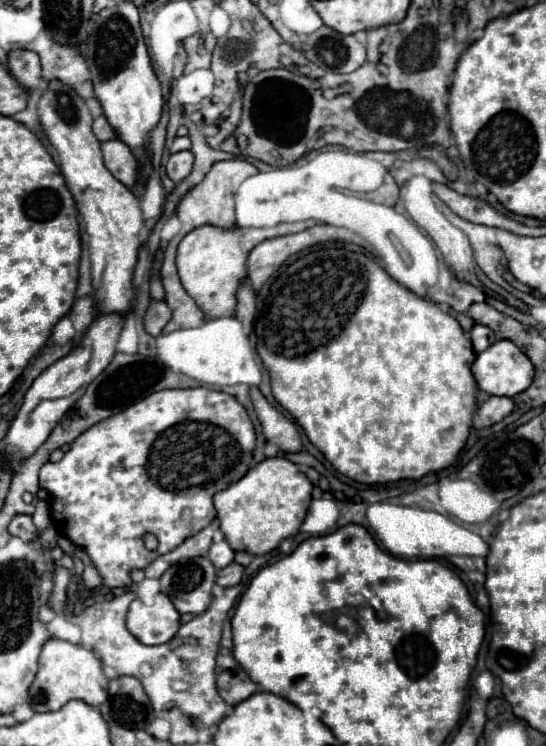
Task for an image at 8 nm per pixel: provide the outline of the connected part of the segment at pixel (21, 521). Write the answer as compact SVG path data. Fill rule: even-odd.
M17 515L17 517L9 523L9 533L11 533L13 537L19 537L19 539L23 539L25 543L29 543L29 541L35 539L37 527L33 525L33 521L31 521L29 515Z

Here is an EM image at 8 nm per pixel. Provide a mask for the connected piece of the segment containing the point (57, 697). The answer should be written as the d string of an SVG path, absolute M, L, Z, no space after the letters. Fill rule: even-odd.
M49 639L39 657L39 671L29 687L31 709L35 713L43 711L59 711L71 699L85 701L87 705L101 705L107 699L109 679L103 675L101 661L89 649L73 645L61 639Z

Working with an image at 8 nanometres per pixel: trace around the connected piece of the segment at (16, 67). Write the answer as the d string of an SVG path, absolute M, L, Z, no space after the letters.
M13 49L7 53L7 67L25 89L35 91L41 87L41 63L37 53L27 49Z

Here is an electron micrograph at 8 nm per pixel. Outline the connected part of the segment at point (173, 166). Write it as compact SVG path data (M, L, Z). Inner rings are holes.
M179 151L173 153L165 165L167 177L175 183L179 183L181 179L185 179L193 169L193 153L191 151Z

